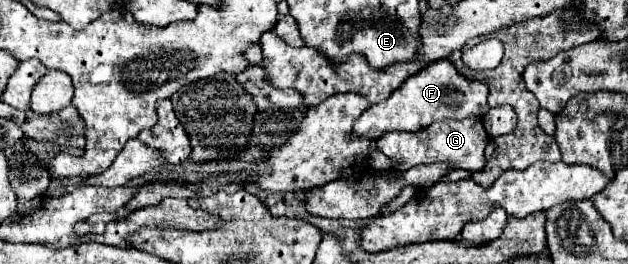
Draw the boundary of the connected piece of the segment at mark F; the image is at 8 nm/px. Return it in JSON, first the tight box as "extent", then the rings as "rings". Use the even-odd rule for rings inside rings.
{"extent":[353,58,489,140],"rings":[[[443,58],[421,72],[409,76],[401,88],[397,88],[385,102],[369,106],[353,124],[353,136],[355,138],[369,138],[379,140],[385,132],[391,130],[405,130],[405,132],[417,132],[421,128],[427,128],[435,120],[443,118],[463,118],[463,116],[483,116],[489,110],[487,106],[487,84],[471,84],[469,80],[463,80],[459,72],[455,72],[455,66]]]}

